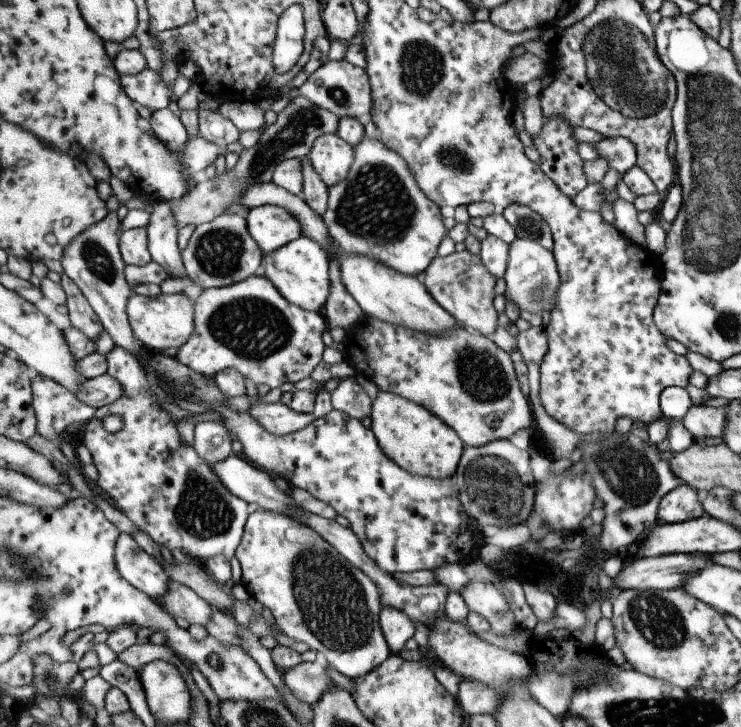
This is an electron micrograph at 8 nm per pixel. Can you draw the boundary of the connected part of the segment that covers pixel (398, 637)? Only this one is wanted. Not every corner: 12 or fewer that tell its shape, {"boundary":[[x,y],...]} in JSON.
{"boundary":[[389,606],[379,618],[393,654],[417,632],[405,612]]}

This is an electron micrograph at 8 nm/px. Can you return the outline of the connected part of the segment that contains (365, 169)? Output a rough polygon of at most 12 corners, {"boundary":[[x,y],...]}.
{"boundary":[[354,146],[322,217],[341,254],[422,279],[450,235],[405,158]]}

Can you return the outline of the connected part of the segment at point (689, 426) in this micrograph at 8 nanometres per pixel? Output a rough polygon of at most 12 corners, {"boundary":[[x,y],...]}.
{"boundary":[[691,405],[680,419],[693,439],[723,434],[725,407]]}

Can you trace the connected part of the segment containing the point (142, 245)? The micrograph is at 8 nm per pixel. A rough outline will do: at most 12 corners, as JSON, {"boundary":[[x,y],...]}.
{"boundary":[[147,228],[122,232],[127,265],[151,264]]}

